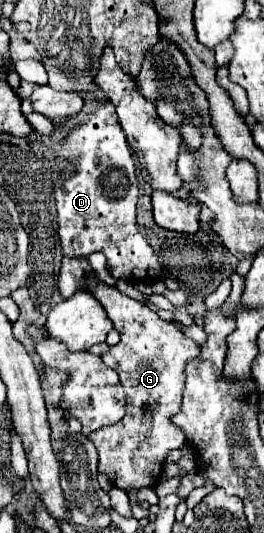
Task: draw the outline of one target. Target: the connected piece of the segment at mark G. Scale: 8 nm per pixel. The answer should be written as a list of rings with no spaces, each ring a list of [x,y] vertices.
[[[98,282],[96,300],[104,306],[114,328],[120,332],[120,342],[110,346],[102,360],[118,372],[126,390],[126,414],[120,422],[92,432],[88,438],[98,450],[98,472],[106,474],[112,486],[124,490],[132,502],[148,508],[148,502],[138,500],[140,488],[154,486],[160,480],[162,466],[172,450],[182,450],[188,440],[184,430],[172,426],[172,414],[180,412],[184,392],[184,366],[200,354],[200,346],[186,338],[172,322],[162,320],[138,300],[128,298],[114,286]]]

